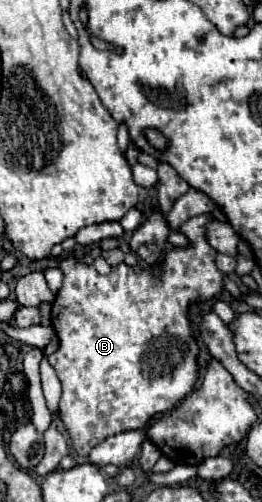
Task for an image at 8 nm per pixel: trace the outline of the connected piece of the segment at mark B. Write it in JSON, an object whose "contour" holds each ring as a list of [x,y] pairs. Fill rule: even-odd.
{"contour":[[[200,214],[180,226],[180,232],[188,236],[192,244],[188,248],[174,248],[164,256],[164,262],[160,264],[160,278],[154,276],[154,270],[142,270],[136,274],[124,262],[114,266],[108,276],[98,274],[94,266],[84,264],[76,256],[64,258],[58,264],[64,280],[52,302],[52,328],[60,338],[62,322],[62,346],[58,346],[48,360],[58,378],[62,378],[60,416],[74,442],[76,454],[88,456],[90,450],[108,436],[126,430],[142,430],[158,416],[174,410],[178,402],[192,392],[198,378],[196,356],[200,346],[186,316],[188,304],[212,300],[224,288],[224,274],[214,264],[218,252],[206,240],[206,224],[212,220],[212,214]]]}

